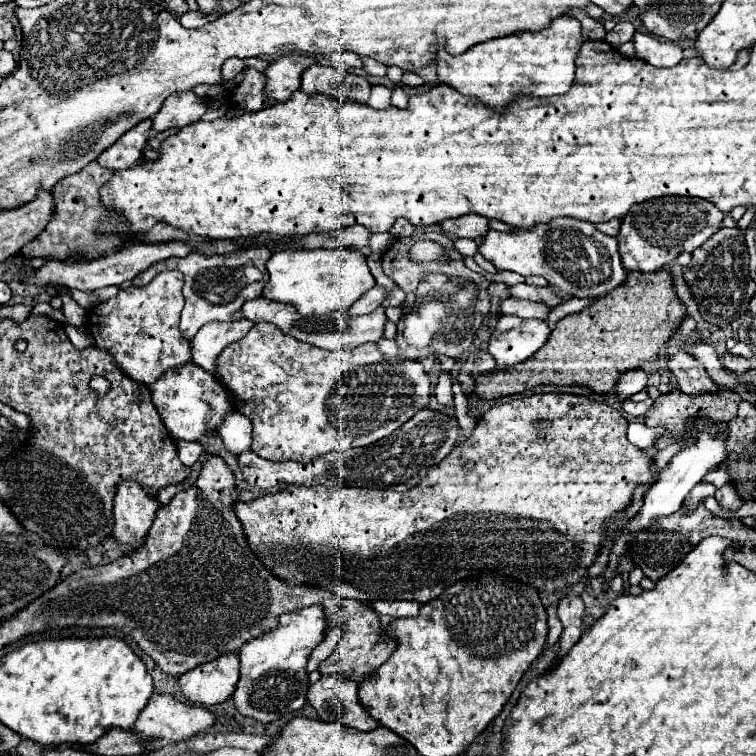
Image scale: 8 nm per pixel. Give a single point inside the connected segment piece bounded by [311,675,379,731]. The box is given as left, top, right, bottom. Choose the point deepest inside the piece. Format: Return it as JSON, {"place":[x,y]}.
{"place":[342,704]}

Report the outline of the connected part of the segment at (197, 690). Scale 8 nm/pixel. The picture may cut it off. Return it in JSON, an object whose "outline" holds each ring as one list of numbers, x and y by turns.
{"outline":[[233,653,181,675,179,687,187,701,211,707,227,701,233,695,237,681,239,657,237,653]]}

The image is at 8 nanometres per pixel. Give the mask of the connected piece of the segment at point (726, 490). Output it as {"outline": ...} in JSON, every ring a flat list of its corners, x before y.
{"outline":[[723,485,721,489,717,489,715,499,717,499,717,503,719,503,723,509,727,509,727,511,737,511,737,509,743,505,743,503,737,499,737,495,733,495,733,487,729,487,729,485]]}

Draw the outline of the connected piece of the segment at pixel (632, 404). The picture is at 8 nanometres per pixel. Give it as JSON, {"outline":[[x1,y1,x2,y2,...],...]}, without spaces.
{"outline":[[647,397,647,399,643,399,643,401,625,401,625,403,623,403,623,411,625,411,627,415,637,417,637,415,645,415,651,405,653,405,653,399,651,399,651,397]]}

